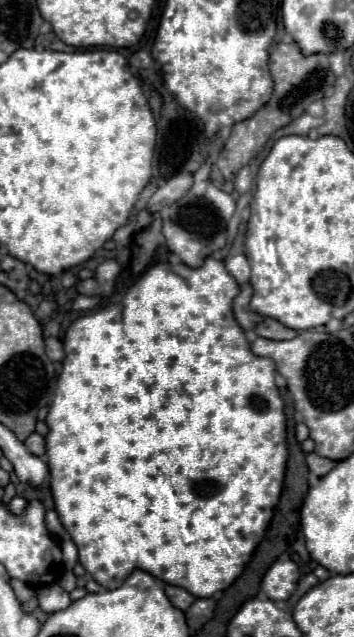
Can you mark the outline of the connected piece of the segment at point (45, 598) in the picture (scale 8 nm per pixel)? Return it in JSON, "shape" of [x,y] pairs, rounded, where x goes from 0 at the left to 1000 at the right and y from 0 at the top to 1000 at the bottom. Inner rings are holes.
{"shape":[[[164,915],[136,918],[136,922],[124,922],[124,925],[107,931],[107,950],[113,950],[113,956],[119,956],[124,962],[175,959],[175,956],[186,956],[198,947],[203,947],[203,943],[198,943],[192,931],[186,931]]]}

